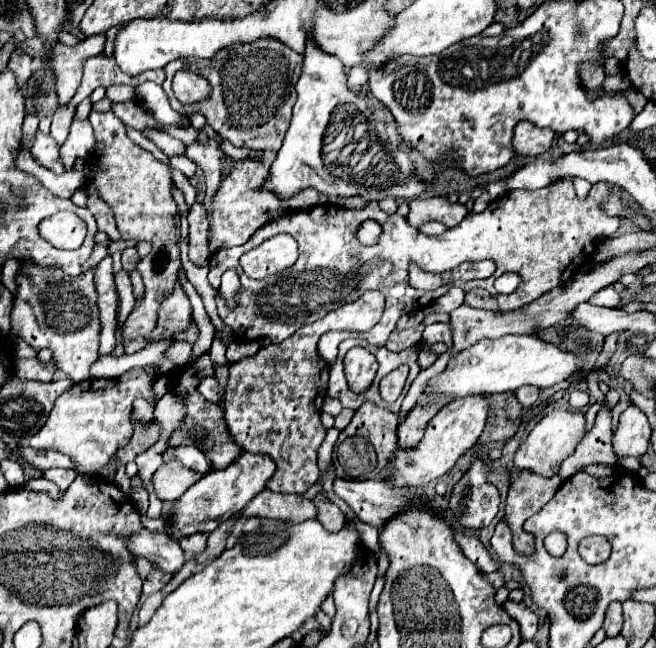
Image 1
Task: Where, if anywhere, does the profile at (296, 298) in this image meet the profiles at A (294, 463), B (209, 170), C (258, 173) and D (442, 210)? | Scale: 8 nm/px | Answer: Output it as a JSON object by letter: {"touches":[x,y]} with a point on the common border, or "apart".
{"A":{"touches":[339,330]},"B":"apart","C":{"touches":[262,226]},"D":{"touches":[460,222]}}

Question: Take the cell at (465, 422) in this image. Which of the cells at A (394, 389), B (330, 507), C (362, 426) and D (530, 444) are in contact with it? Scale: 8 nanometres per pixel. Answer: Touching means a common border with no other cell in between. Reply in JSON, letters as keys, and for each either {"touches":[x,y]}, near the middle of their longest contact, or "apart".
{"A":"apart","B":"apart","C":{"touches":[389,460]},"D":"apart"}

